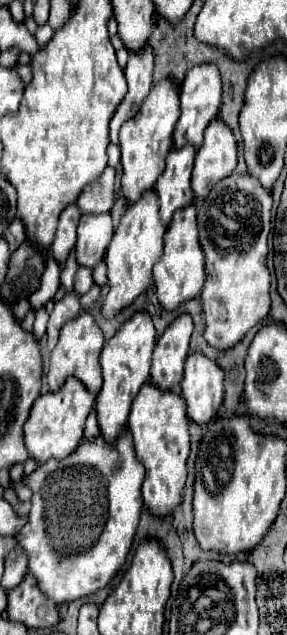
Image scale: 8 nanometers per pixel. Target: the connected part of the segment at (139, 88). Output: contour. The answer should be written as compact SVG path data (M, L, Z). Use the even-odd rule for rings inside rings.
M144 46L138 52L128 52L128 64L124 68L128 80L128 94L110 122L112 144L118 144L120 126L138 112L140 102L148 96L148 90L152 86L152 70L154 70L154 50L150 46Z

